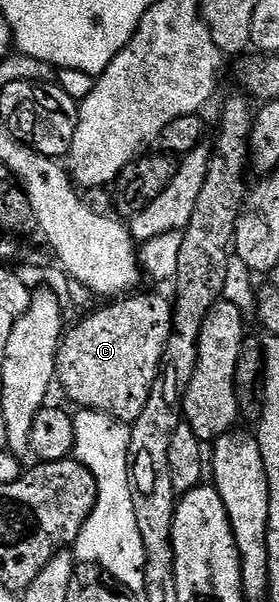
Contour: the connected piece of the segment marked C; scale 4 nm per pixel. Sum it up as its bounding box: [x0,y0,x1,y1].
[55,294,173,424]

